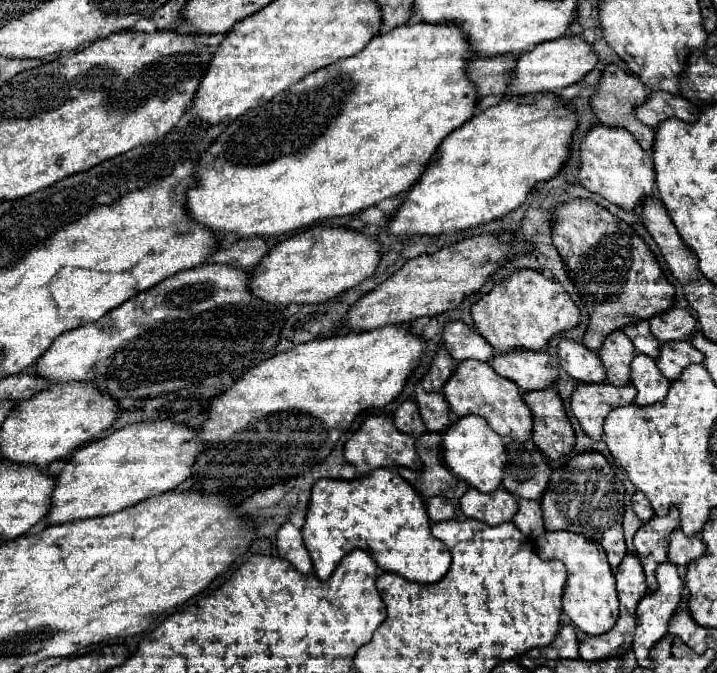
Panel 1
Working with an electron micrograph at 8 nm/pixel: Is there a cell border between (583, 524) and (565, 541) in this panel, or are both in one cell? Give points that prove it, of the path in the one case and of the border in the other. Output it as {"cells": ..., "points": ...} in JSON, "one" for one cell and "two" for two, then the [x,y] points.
{"cells":"two","points":[[547,531],[557,532],[565,530],[581,534],[588,538],[588,540],[597,542],[606,551],[609,565],[614,570]]}

